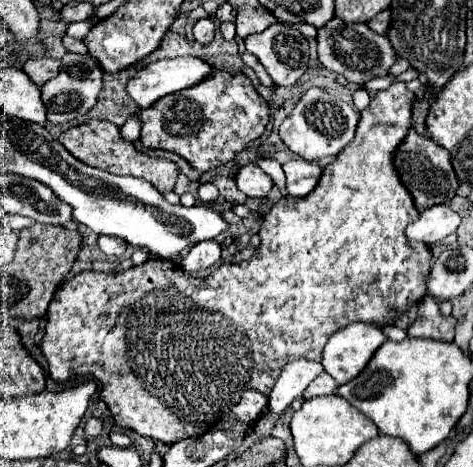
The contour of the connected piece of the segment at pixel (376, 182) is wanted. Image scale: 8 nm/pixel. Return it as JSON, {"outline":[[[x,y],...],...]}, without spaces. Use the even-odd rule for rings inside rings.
{"outline":[[[393,82],[387,90],[369,90],[371,104],[361,112],[359,124],[357,124],[357,134],[351,140],[351,144],[339,152],[339,156],[323,168],[323,176],[319,186],[305,198],[281,198],[277,204],[271,206],[271,210],[263,216],[263,222],[259,230],[261,243],[255,250],[255,254],[249,260],[243,260],[239,264],[223,264],[219,270],[215,270],[209,278],[193,278],[187,272],[179,268],[179,264],[157,258],[157,260],[147,260],[139,266],[133,266],[129,270],[123,270],[119,274],[103,274],[103,272],[81,272],[73,276],[71,280],[63,282],[47,310],[47,324],[45,324],[45,334],[41,338],[39,350],[45,356],[49,364],[49,376],[55,382],[65,382],[71,376],[89,376],[101,386],[101,400],[109,406],[115,424],[133,430],[139,436],[151,438],[151,440],[161,440],[165,444],[173,444],[177,440],[193,438],[193,436],[203,436],[207,430],[211,430],[223,414],[229,412],[233,404],[239,402],[241,394],[245,390],[259,390],[263,394],[269,394],[281,368],[287,362],[307,358],[321,362],[321,352],[325,342],[333,332],[339,328],[351,324],[351,322],[373,322],[379,326],[395,324],[397,320],[397,310],[405,310],[411,304],[417,304],[425,296],[425,280],[427,272],[431,270],[431,250],[429,246],[421,246],[417,242],[407,240],[405,236],[405,226],[419,216],[415,212],[415,204],[411,200],[411,194],[403,184],[399,184],[399,176],[395,176],[395,168],[391,164],[391,152],[399,146],[399,140],[407,136],[407,130],[411,126],[411,106],[415,100],[415,94],[405,88],[405,82]],[[115,280],[121,280],[121,288],[117,286]]]}

